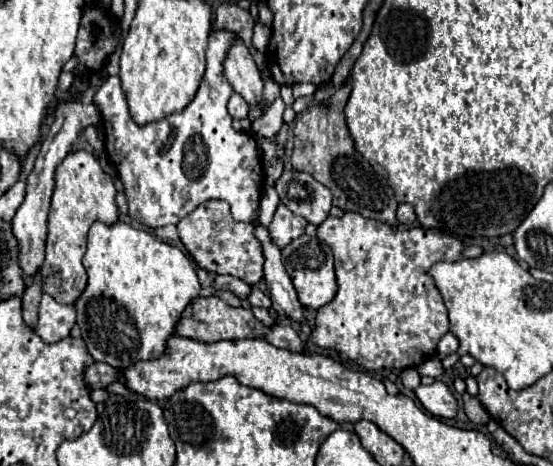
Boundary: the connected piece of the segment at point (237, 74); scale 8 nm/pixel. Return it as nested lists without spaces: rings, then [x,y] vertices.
[[[234,37],[232,47],[228,49],[228,59],[224,59],[224,77],[250,105],[262,99],[264,83],[260,79],[260,69],[240,37]]]

